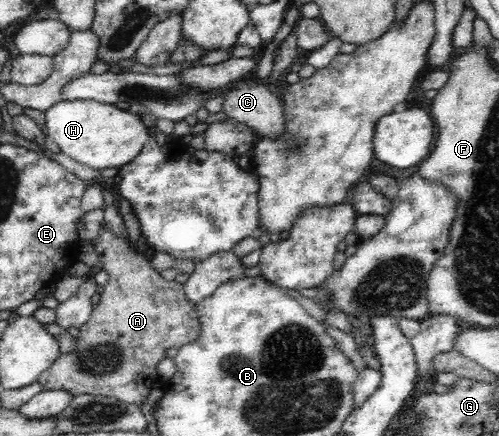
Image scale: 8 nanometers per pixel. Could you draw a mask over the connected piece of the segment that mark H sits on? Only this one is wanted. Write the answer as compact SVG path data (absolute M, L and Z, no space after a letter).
M63 100L44 111L49 137L61 148L63 155L93 169L111 169L133 161L143 150L149 137L141 117L115 104L89 100Z

